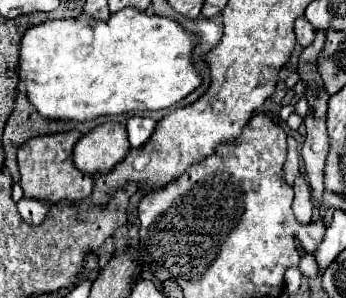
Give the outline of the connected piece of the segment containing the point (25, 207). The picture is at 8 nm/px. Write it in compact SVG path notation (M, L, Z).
M24 197L24 199L18 201L18 211L20 211L20 215L22 215L22 219L24 219L26 223L30 223L30 225L40 225L40 223L46 219L48 211L50 211L50 203L44 201L44 199Z

